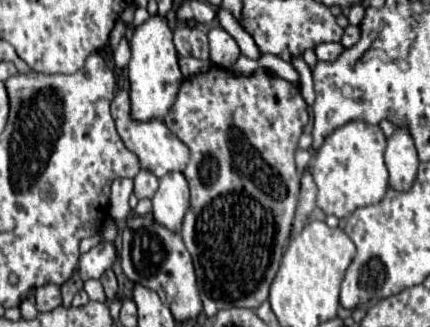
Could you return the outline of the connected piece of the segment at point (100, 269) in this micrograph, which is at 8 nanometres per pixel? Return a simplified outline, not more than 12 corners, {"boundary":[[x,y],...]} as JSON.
{"boundary":[[101,240],[81,254],[81,278],[101,278],[117,258],[115,244]]}

